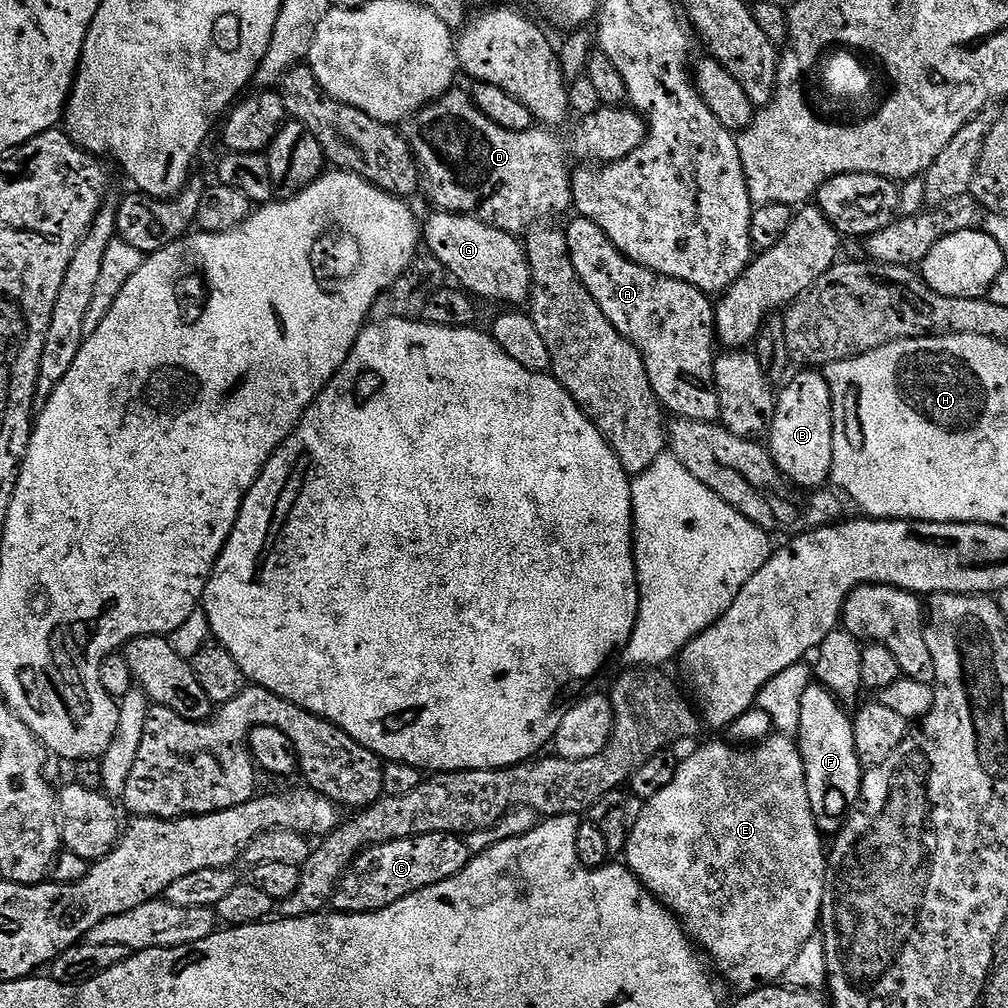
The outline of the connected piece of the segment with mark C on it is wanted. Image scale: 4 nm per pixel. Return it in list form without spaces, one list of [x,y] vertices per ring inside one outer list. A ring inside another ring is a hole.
[[[451,832],[413,836],[389,844],[377,844],[367,849],[352,862],[336,891],[332,893],[331,907],[338,912],[381,912],[415,892],[438,882],[453,880],[468,865],[470,851],[465,841]]]

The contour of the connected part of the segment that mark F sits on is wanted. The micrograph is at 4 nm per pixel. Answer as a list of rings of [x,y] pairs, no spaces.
[[[812,682],[802,696],[800,733],[798,735],[800,756],[804,760],[806,790],[810,794],[810,810],[814,814],[816,829],[828,838],[835,837],[844,829],[848,813],[856,807],[856,802],[860,799],[862,779],[862,769],[854,750],[853,717],[844,713],[844,708],[840,703],[841,701],[822,684]]]

